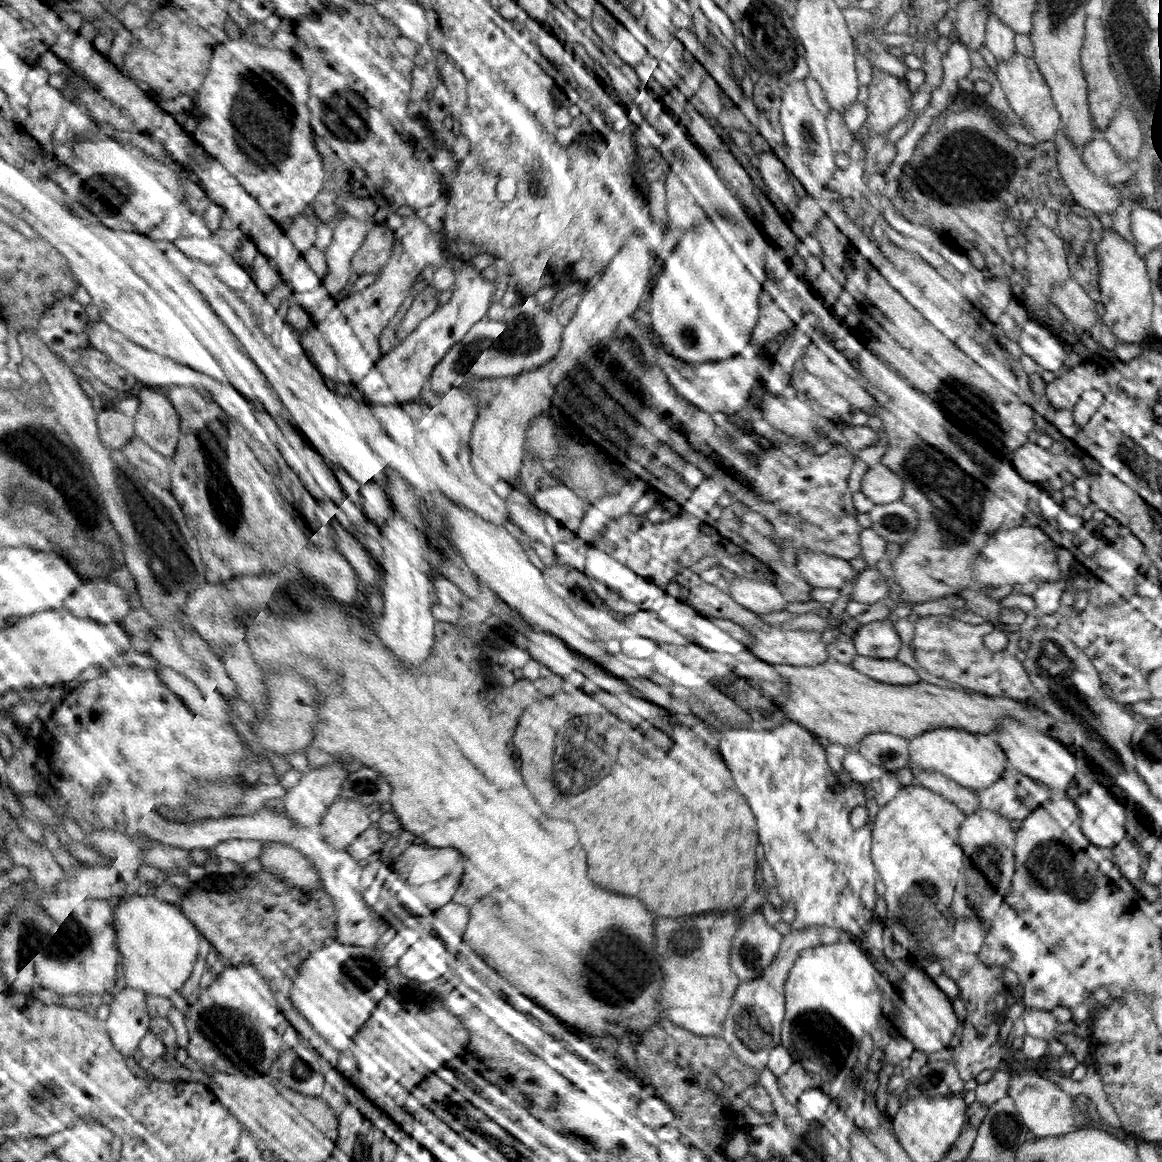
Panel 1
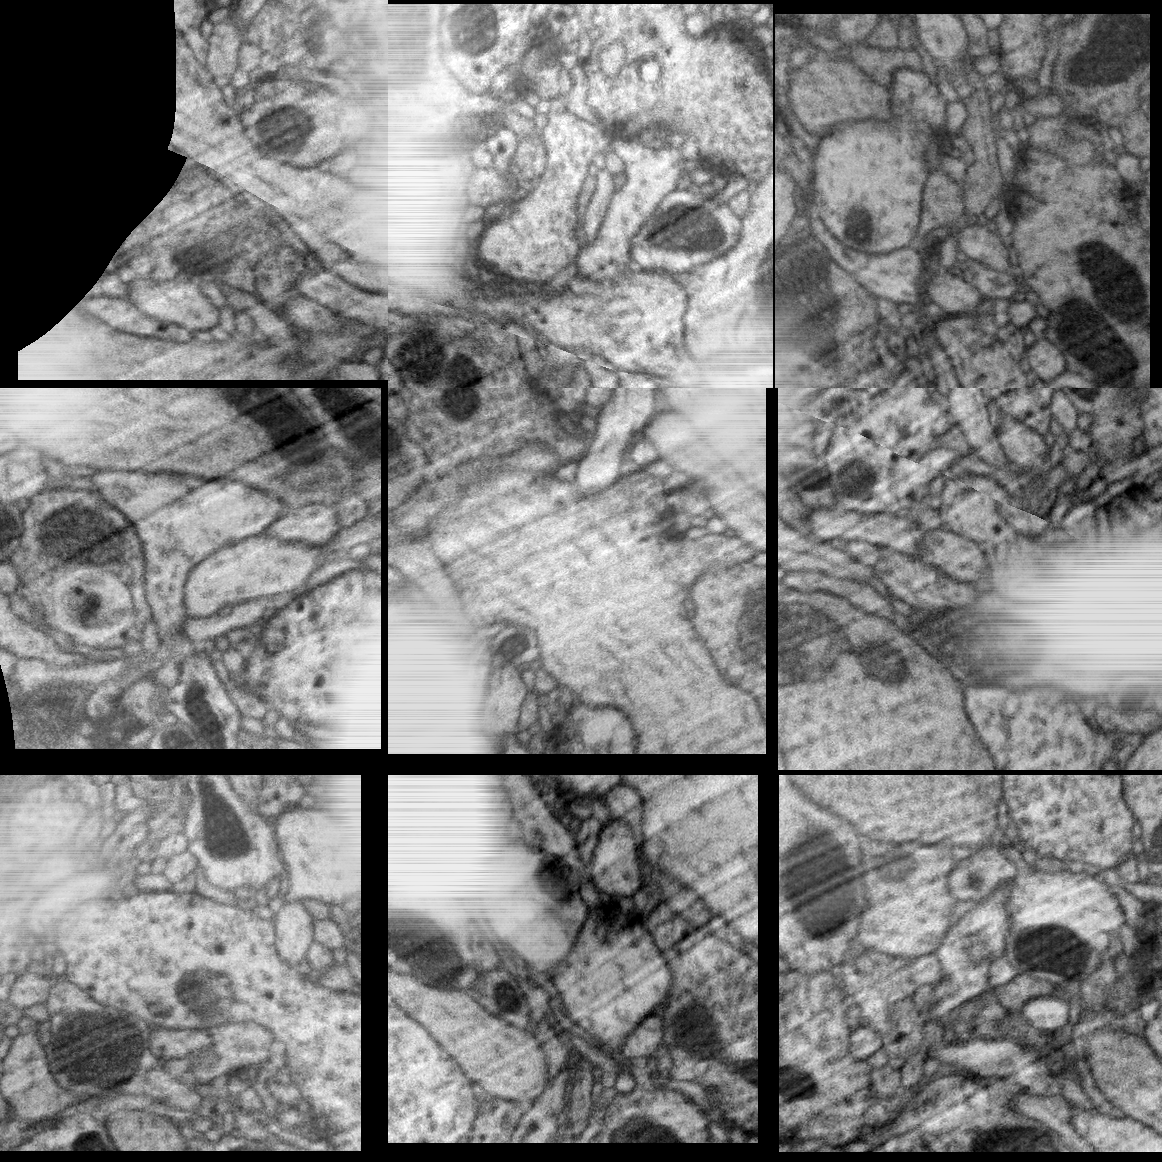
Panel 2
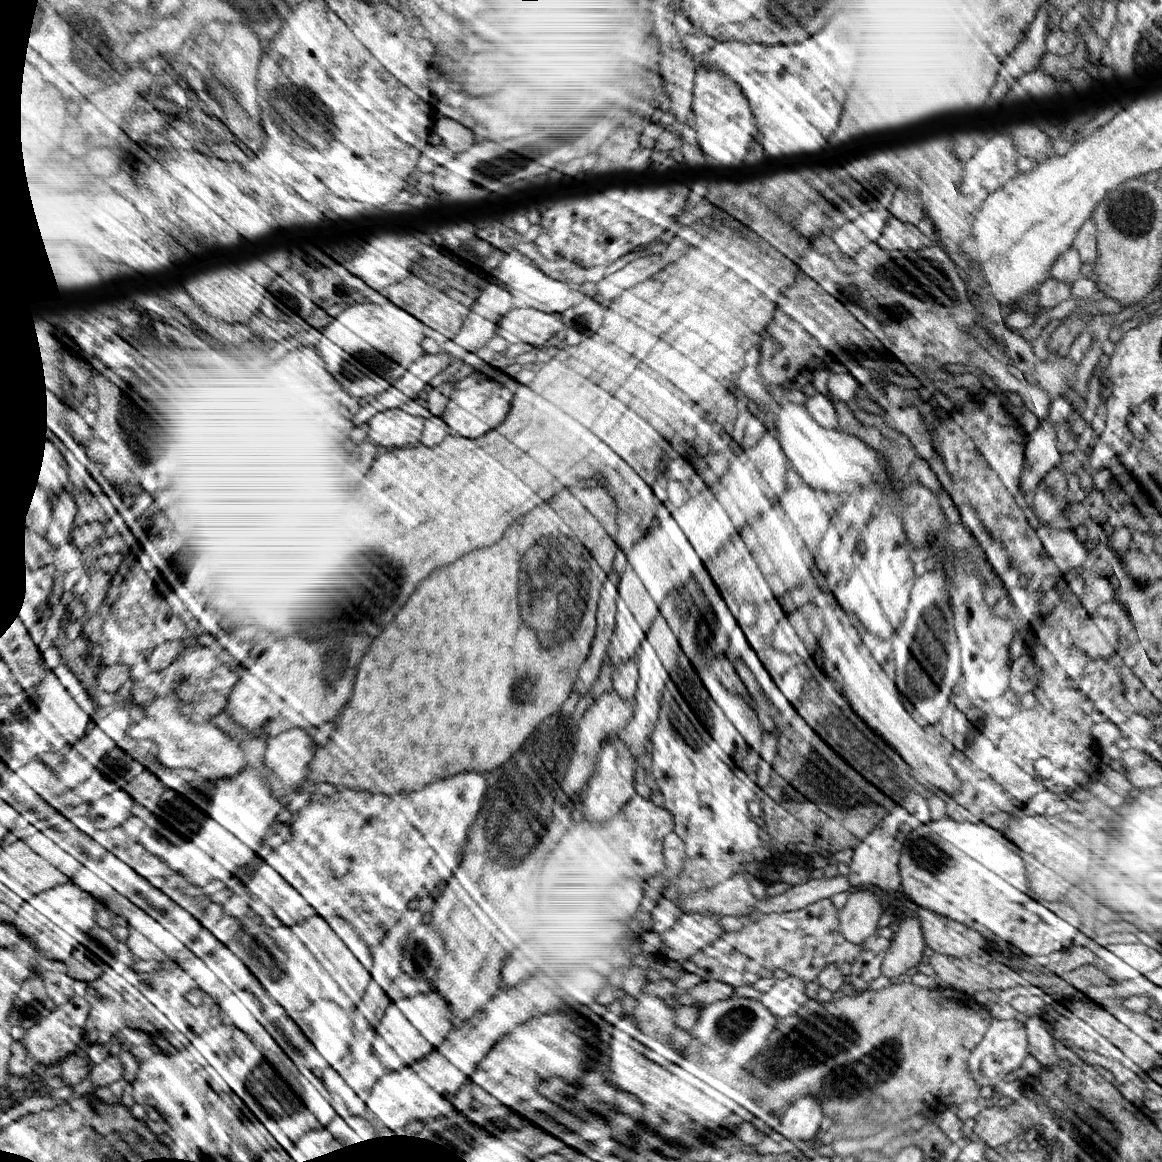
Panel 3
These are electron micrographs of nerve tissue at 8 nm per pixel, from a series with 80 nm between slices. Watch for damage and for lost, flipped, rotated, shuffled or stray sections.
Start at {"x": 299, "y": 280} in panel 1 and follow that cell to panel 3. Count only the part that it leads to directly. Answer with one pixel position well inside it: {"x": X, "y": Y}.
{"x": 1042, "y": 451}

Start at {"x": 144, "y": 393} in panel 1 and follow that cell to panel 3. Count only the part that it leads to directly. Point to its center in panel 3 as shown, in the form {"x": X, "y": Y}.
{"x": 900, "y": 237}

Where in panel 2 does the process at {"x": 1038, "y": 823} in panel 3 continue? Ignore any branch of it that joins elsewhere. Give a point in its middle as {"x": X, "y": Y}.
{"x": 827, "y": 90}

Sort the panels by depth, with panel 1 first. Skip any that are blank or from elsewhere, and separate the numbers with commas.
1, 2, 3

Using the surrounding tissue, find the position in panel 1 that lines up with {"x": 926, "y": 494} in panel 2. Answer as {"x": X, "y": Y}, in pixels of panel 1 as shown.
{"x": 673, "y": 589}

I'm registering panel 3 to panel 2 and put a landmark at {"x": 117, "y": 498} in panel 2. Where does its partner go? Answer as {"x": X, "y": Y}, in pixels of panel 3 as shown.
{"x": 829, "y": 43}

